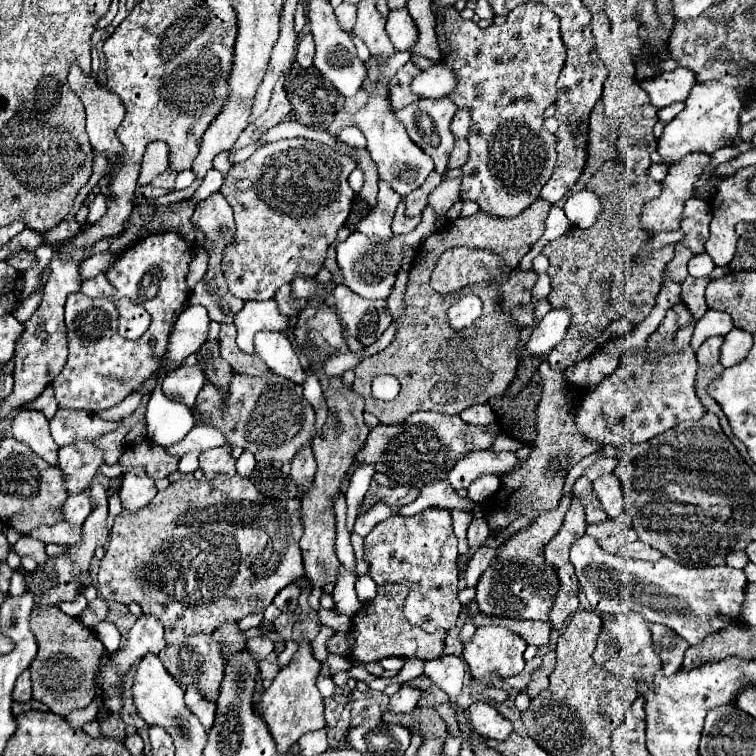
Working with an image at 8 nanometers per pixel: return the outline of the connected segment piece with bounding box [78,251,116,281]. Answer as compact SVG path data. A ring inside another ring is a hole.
M104 251L100 255L94 255L94 257L88 257L82 261L82 265L78 267L78 273L80 273L80 279L88 279L88 277L94 277L98 273L104 273L110 263L116 261L116 255L112 255L110 251Z

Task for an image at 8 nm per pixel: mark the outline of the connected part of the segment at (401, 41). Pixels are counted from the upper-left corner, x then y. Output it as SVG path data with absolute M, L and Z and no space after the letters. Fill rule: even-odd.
M406 7L390 11L388 21L386 21L386 31L388 31L388 37L390 37L392 45L400 51L410 51L410 47L414 45L414 41L418 37L416 23L410 17Z

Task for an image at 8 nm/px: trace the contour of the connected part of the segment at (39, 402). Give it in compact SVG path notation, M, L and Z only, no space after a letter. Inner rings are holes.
M48 385L48 387L44 389L44 393L42 393L38 399L34 399L34 401L28 403L28 405L24 405L24 409L42 411L48 419L52 419L52 417L56 415L56 411L58 411L58 405L56 405L56 399L54 399L54 389L52 389L52 385Z

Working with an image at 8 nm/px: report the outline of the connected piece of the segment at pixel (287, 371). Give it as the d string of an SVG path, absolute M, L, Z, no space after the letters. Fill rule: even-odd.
M270 331L256 333L254 353L268 365L270 371L284 375L294 383L304 381L304 367L300 365L300 357L292 341L284 333L270 333Z

